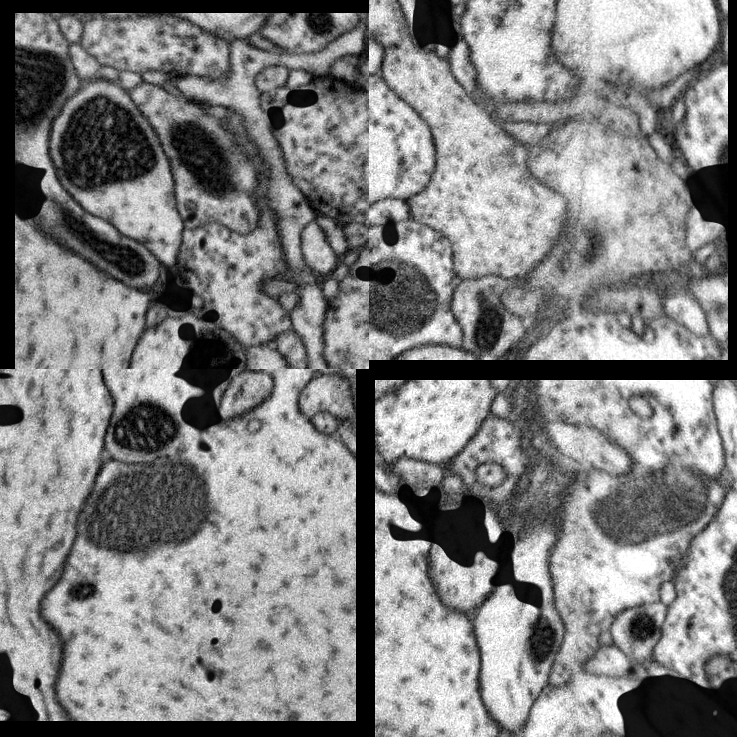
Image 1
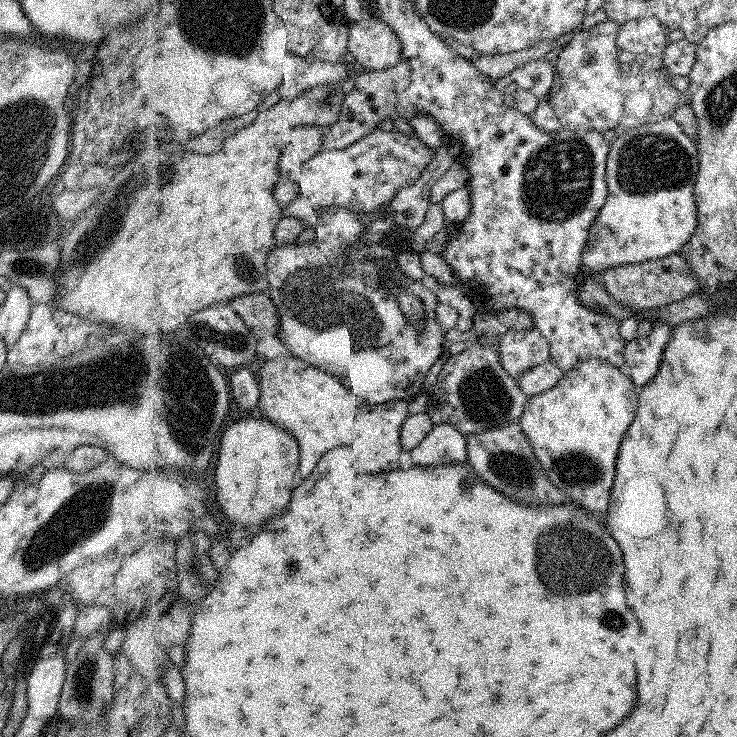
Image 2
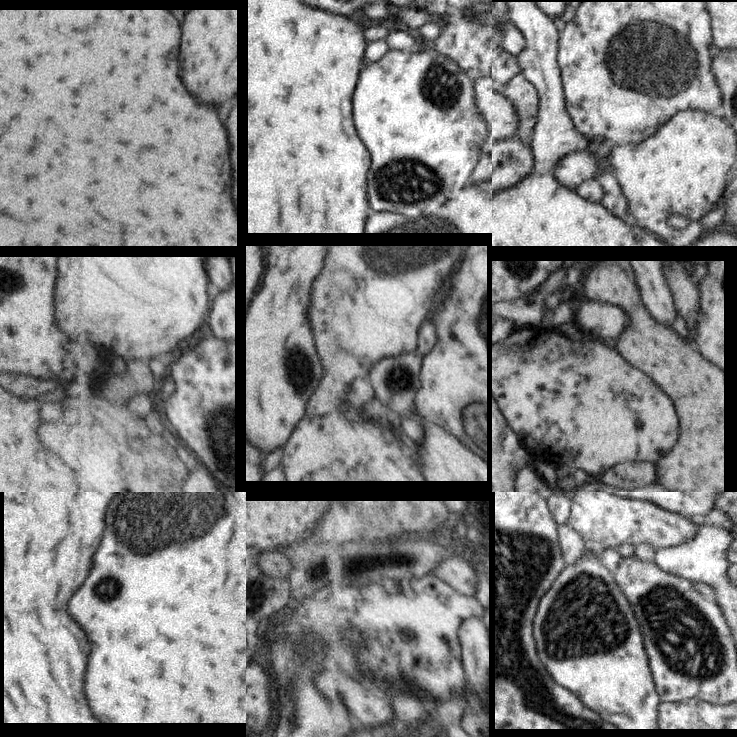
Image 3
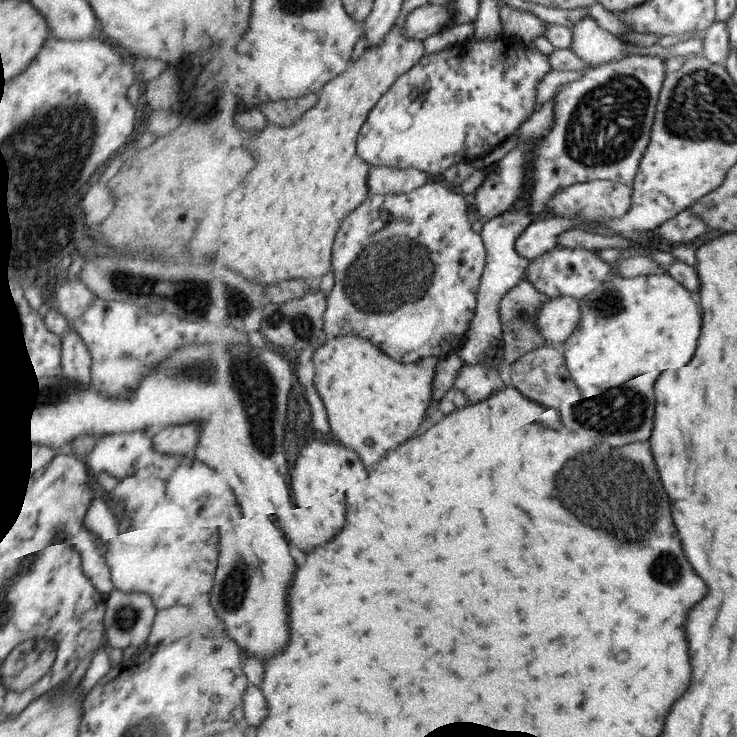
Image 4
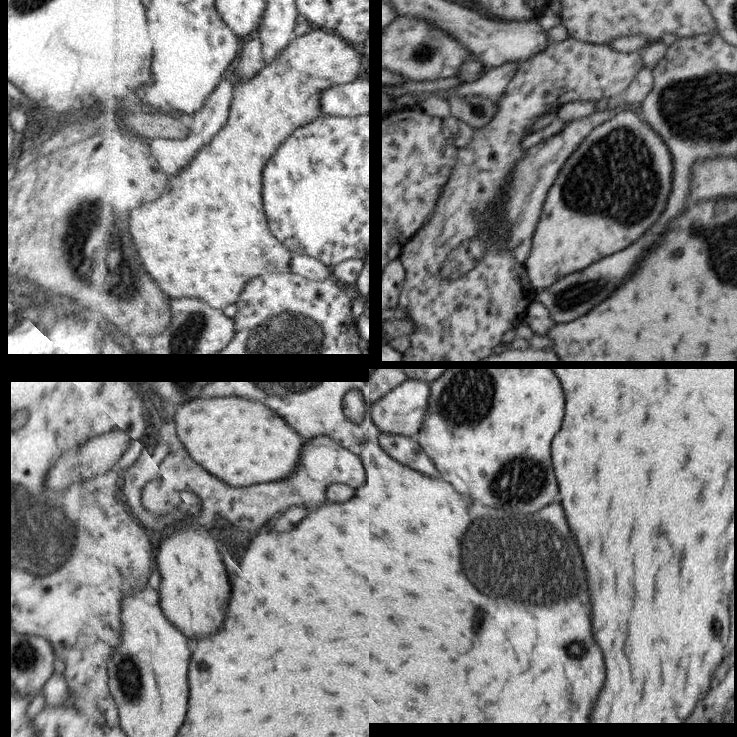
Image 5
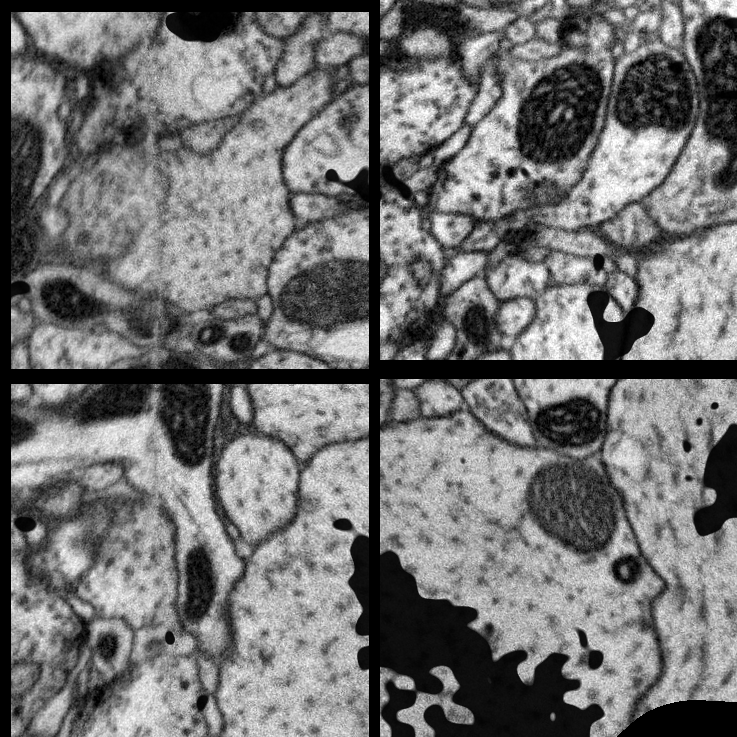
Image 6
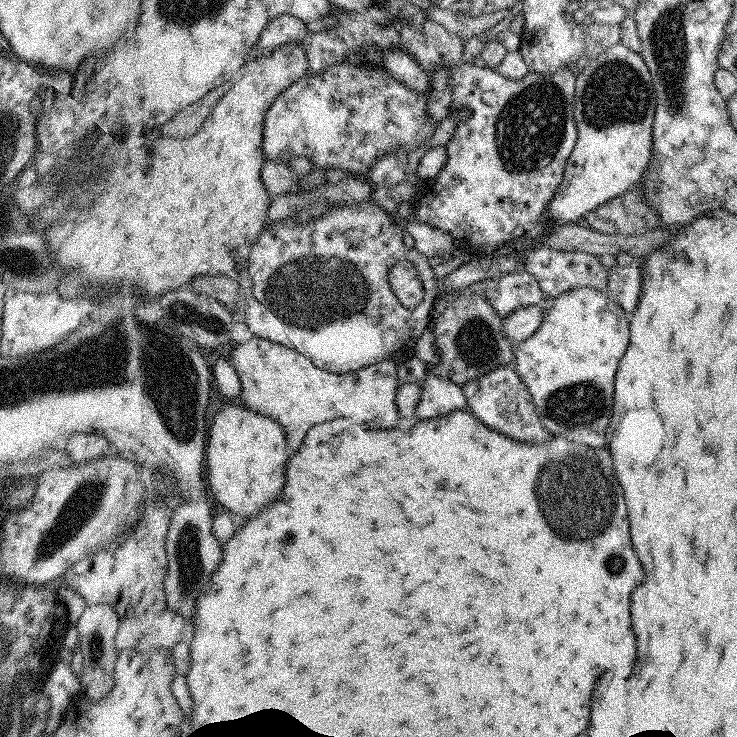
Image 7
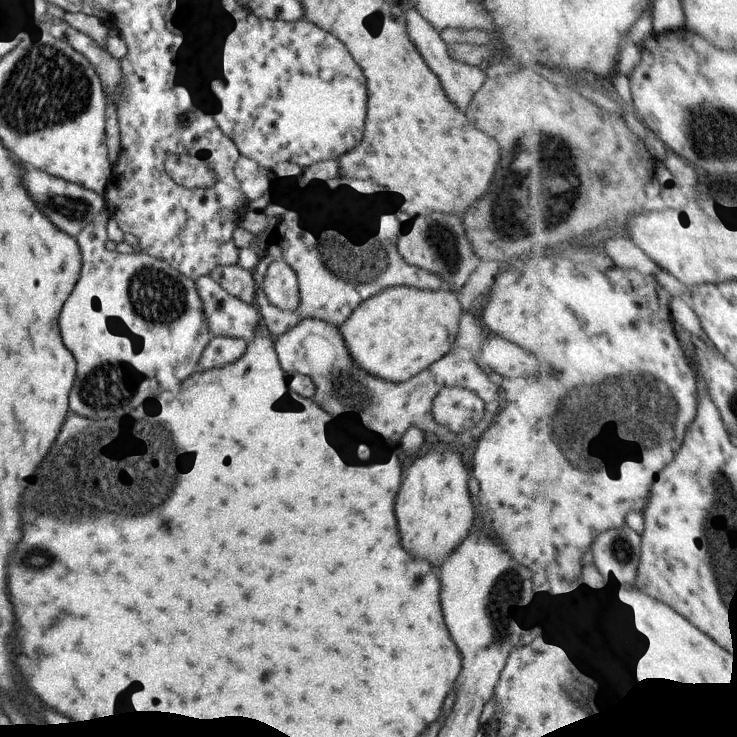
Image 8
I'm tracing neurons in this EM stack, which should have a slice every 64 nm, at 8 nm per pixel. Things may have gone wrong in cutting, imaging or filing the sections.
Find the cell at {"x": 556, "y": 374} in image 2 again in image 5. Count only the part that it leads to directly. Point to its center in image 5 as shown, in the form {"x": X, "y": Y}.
{"x": 398, "y": 414}

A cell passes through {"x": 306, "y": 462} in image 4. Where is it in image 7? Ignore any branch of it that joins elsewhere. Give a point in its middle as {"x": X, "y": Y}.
{"x": 246, "y": 463}

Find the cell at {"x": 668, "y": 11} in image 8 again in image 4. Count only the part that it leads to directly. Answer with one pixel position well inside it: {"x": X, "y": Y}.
{"x": 66, "y": 17}

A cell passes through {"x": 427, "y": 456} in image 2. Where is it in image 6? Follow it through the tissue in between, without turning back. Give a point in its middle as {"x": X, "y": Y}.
{"x": 438, "y": 398}

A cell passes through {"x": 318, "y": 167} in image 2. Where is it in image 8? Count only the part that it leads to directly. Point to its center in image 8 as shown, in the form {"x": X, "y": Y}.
{"x": 283, "y": 92}

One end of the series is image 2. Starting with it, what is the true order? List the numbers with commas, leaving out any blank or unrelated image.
2, 7, 6, 4, 3, 1, 5, 8

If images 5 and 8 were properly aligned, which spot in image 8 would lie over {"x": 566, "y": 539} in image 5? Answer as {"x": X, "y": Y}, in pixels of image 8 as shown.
{"x": 64, "y": 457}

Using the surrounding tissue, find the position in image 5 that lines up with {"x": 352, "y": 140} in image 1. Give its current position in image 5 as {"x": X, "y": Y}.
{"x": 363, "y": 168}

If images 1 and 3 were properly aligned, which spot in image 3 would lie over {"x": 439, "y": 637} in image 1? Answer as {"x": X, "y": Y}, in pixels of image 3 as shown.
{"x": 183, "y": 141}

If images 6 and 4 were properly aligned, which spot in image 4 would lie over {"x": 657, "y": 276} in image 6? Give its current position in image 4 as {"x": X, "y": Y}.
{"x": 731, "y": 272}

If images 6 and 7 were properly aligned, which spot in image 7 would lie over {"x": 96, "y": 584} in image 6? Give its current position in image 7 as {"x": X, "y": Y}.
{"x": 86, "y": 566}

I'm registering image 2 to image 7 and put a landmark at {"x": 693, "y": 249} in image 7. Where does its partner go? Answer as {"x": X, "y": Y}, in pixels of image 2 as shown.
{"x": 713, "y": 322}

